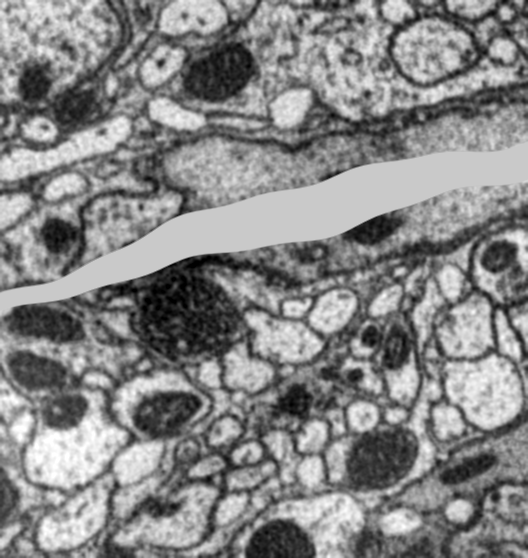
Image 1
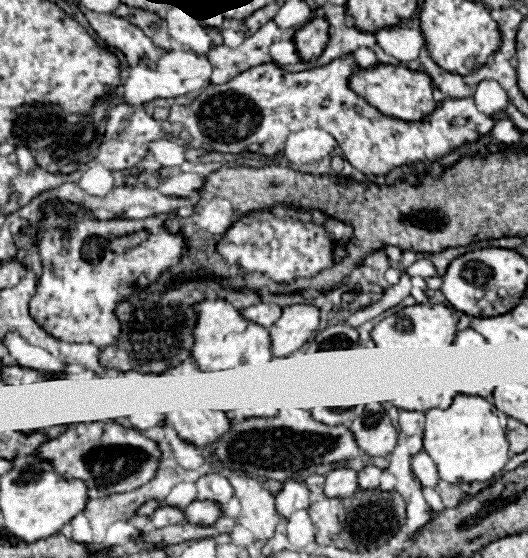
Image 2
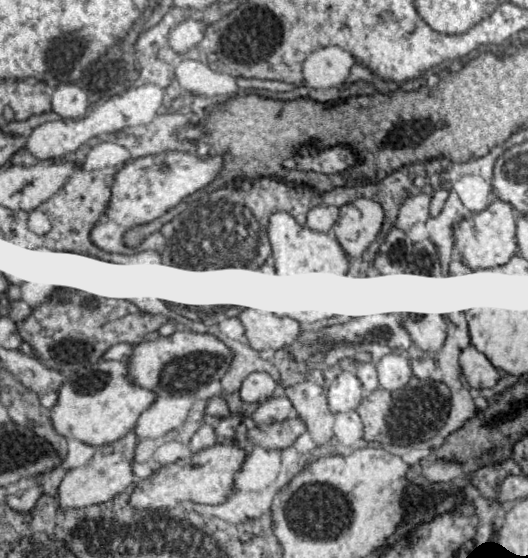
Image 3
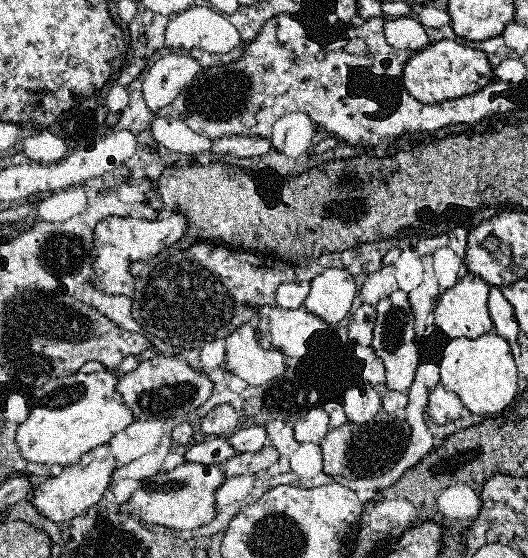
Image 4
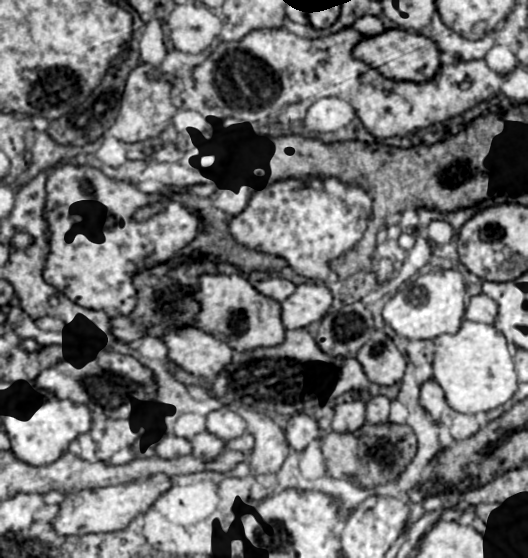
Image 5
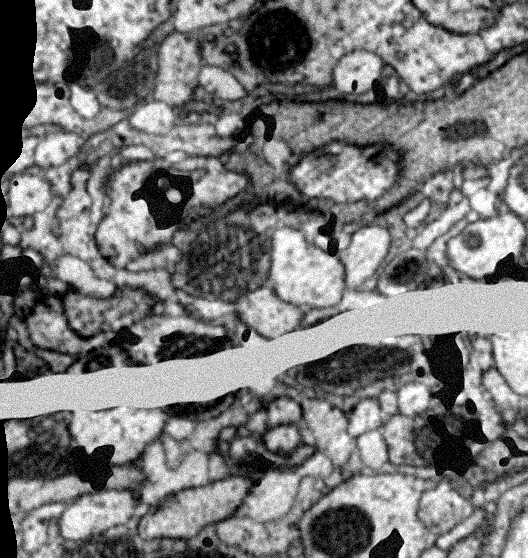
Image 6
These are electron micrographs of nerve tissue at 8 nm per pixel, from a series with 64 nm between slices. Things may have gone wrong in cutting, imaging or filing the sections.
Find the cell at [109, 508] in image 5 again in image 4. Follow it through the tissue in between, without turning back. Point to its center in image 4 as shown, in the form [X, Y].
[184, 500]

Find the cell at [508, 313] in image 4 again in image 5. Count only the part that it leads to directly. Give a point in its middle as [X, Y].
[480, 309]

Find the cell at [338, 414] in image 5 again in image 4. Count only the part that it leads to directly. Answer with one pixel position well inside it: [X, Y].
[361, 404]

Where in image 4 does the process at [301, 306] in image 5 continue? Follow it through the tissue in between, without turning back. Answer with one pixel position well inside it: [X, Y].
[330, 296]

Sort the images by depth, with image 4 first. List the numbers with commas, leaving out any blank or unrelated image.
4, 1, 3, 6, 2, 5

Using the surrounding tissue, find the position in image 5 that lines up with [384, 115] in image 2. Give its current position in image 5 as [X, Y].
[399, 83]

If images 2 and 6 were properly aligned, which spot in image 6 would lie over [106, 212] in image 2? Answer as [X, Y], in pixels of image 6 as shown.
[166, 147]

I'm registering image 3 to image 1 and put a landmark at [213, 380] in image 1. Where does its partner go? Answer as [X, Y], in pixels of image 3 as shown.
[243, 338]

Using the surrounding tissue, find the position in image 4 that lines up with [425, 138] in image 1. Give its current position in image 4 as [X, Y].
[432, 158]

